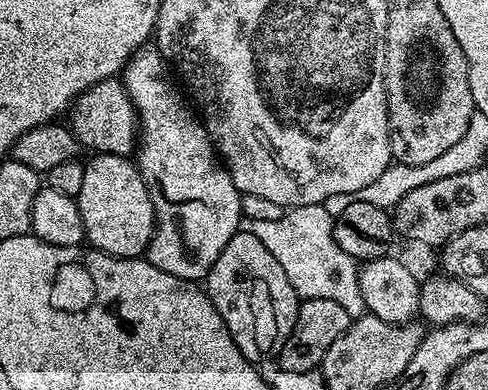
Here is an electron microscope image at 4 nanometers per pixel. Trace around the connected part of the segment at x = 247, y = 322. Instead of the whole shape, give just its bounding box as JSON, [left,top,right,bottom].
[205,231,299,365]

